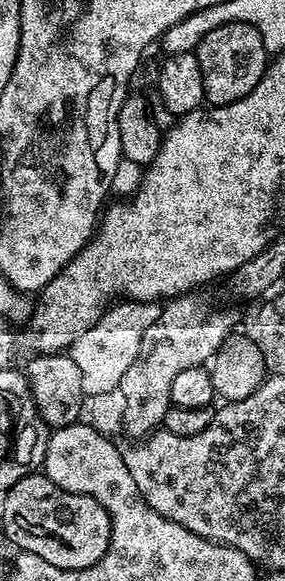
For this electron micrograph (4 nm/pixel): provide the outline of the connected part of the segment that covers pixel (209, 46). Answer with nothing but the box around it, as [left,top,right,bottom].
[196,22,268,107]

